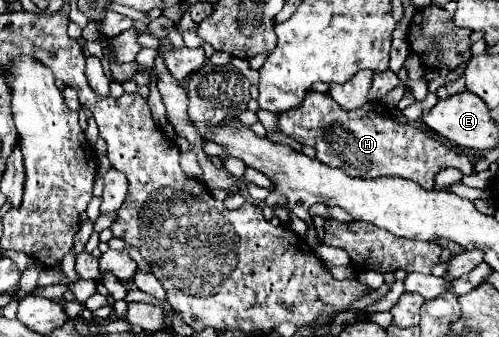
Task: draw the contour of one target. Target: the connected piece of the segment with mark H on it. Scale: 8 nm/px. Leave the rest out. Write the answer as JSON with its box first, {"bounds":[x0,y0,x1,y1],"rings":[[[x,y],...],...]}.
{"bounds":[277,91,473,189],"rings":[[[309,91],[301,107],[279,115],[277,127],[281,133],[289,135],[301,145],[315,147],[319,161],[325,161],[331,167],[339,167],[351,177],[409,177],[423,189],[433,189],[435,175],[441,169],[455,167],[465,175],[473,169],[467,157],[445,147],[425,131],[393,119],[389,109],[381,103],[367,103],[361,109],[343,111],[329,97],[329,93]]]}

